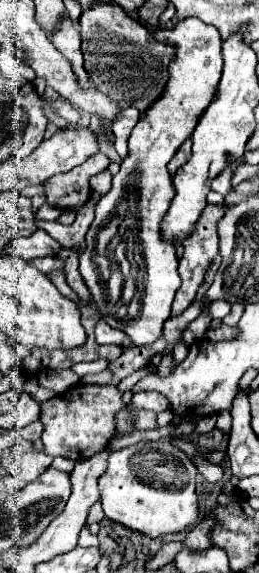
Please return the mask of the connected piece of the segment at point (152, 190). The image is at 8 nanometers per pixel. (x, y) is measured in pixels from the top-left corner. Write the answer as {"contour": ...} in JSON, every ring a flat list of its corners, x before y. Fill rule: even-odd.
{"contour":[[188,17,180,21,174,29,156,29,154,39,160,43,168,43,176,49,172,63,168,65,168,83,160,97,142,113,140,121,132,129,132,135,128,139,128,155,122,159,120,173,114,175,112,189,98,201,96,205,96,219,92,221,88,233,86,233,86,247,80,255,80,275,84,283,88,285,92,299,106,323,112,327,124,331,134,345,150,345,162,335,162,325,170,317,170,307,176,289,180,287,180,275,178,275,178,257,170,243,164,243,160,239,160,221,166,215,170,201,174,199,176,191,172,185,172,177,166,169,168,161,176,155,180,145,192,135,192,127,196,127,202,111,212,103,216,95,216,87,220,81,220,71,224,67,220,47,222,39,216,27,202,23,196,17],[96,255,108,259,110,275,102,273,102,267,96,263],[120,275,120,285,108,287,110,277]]}

